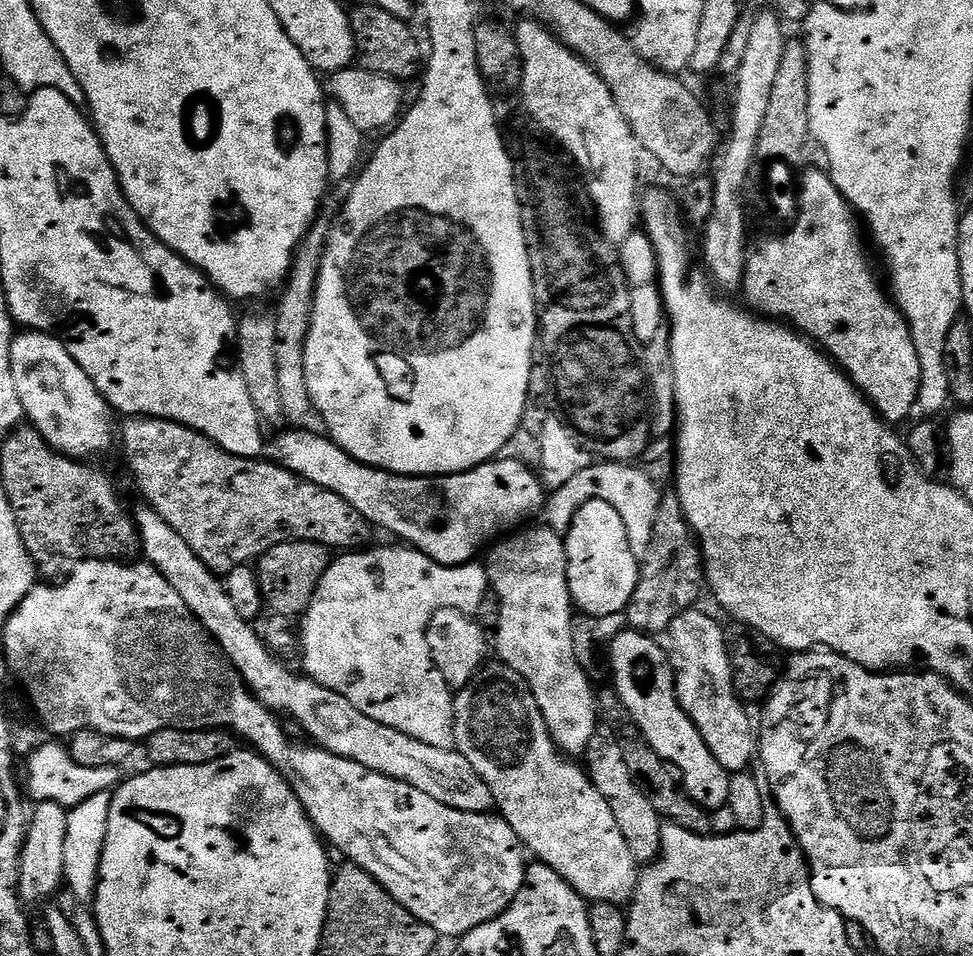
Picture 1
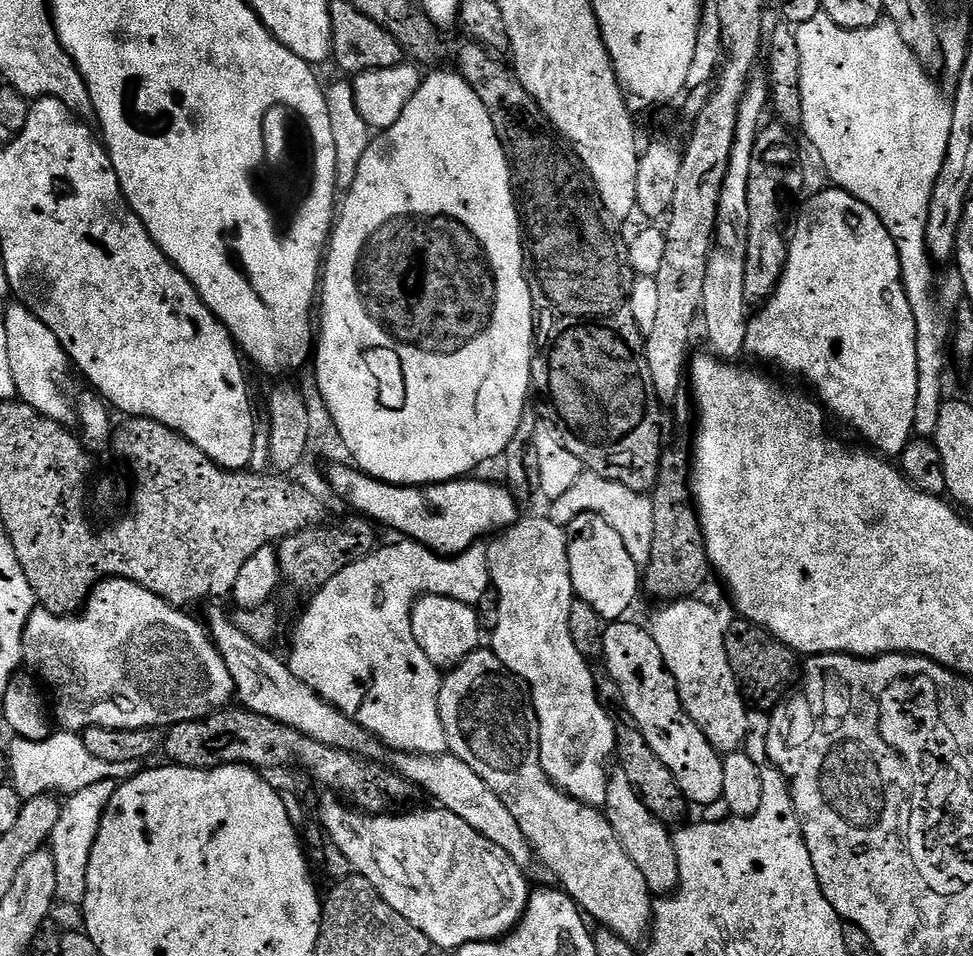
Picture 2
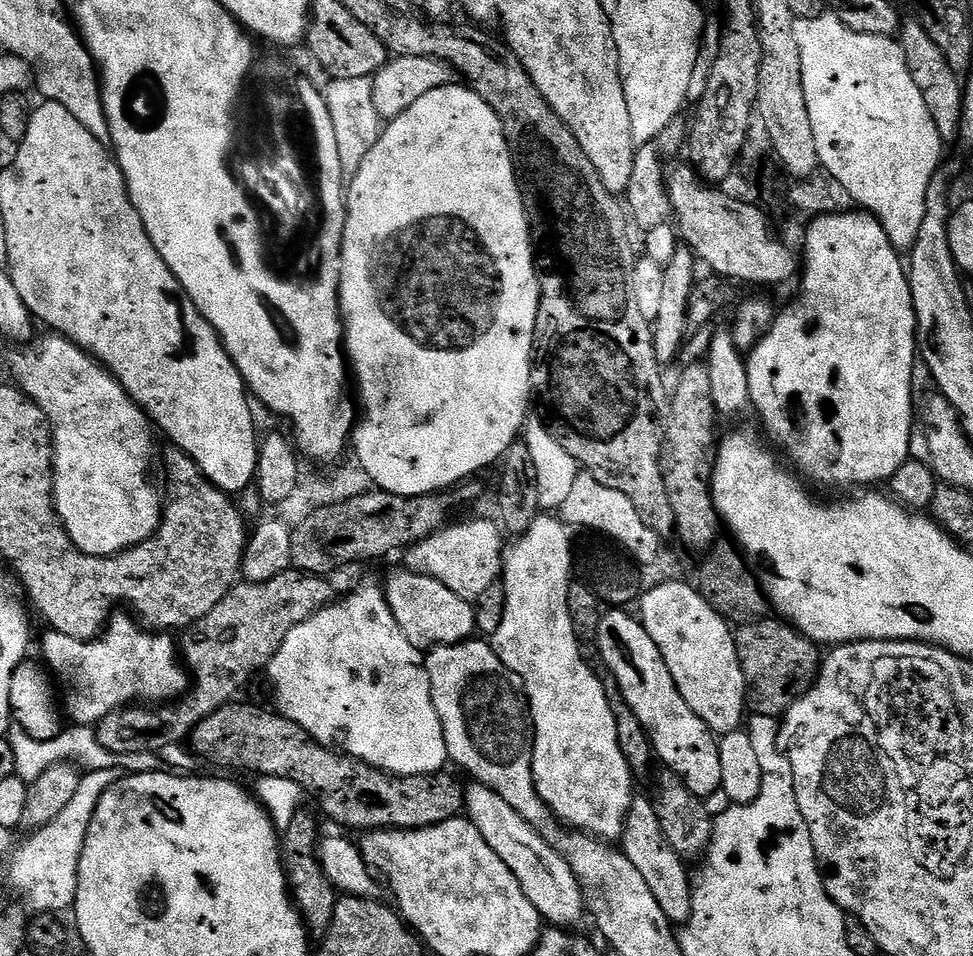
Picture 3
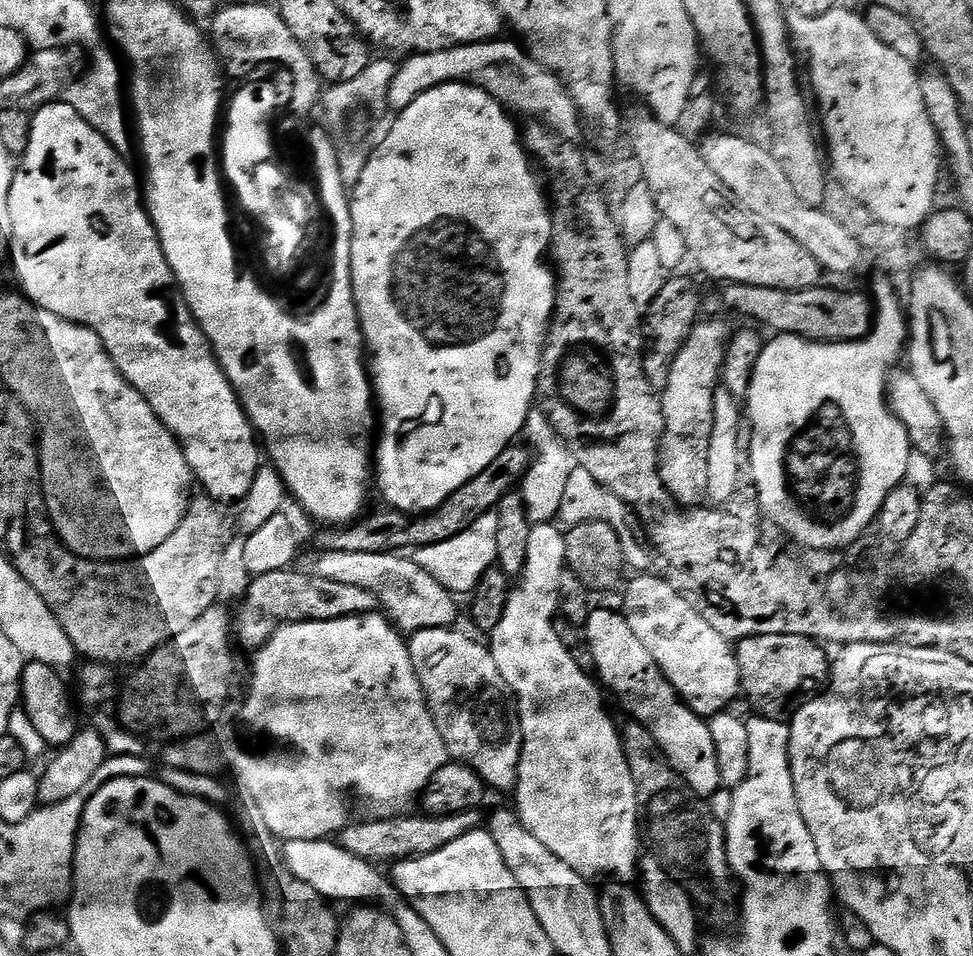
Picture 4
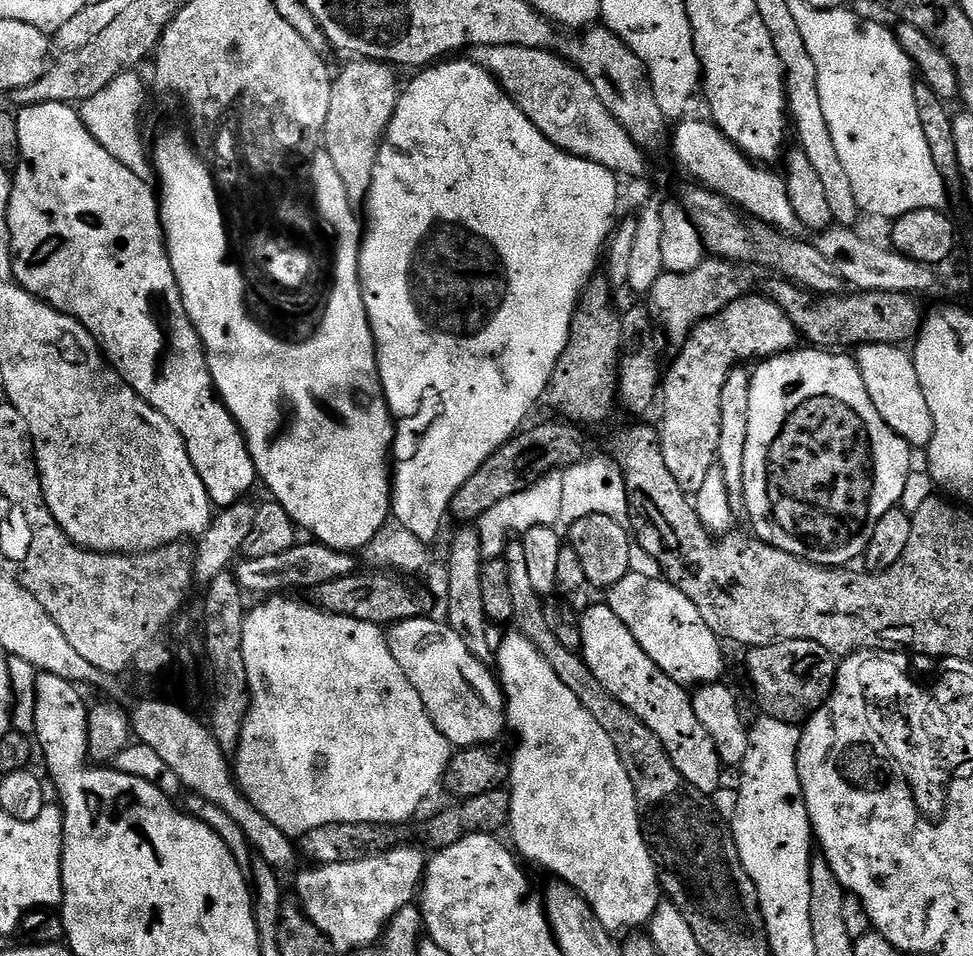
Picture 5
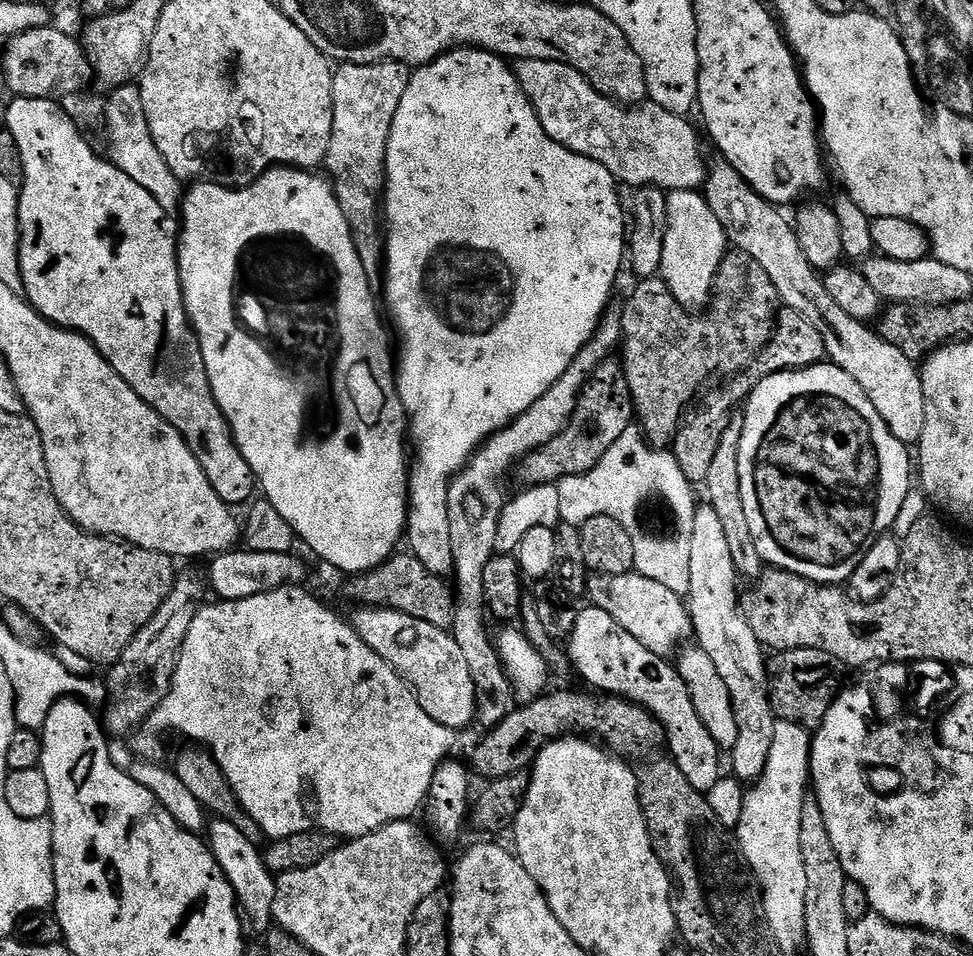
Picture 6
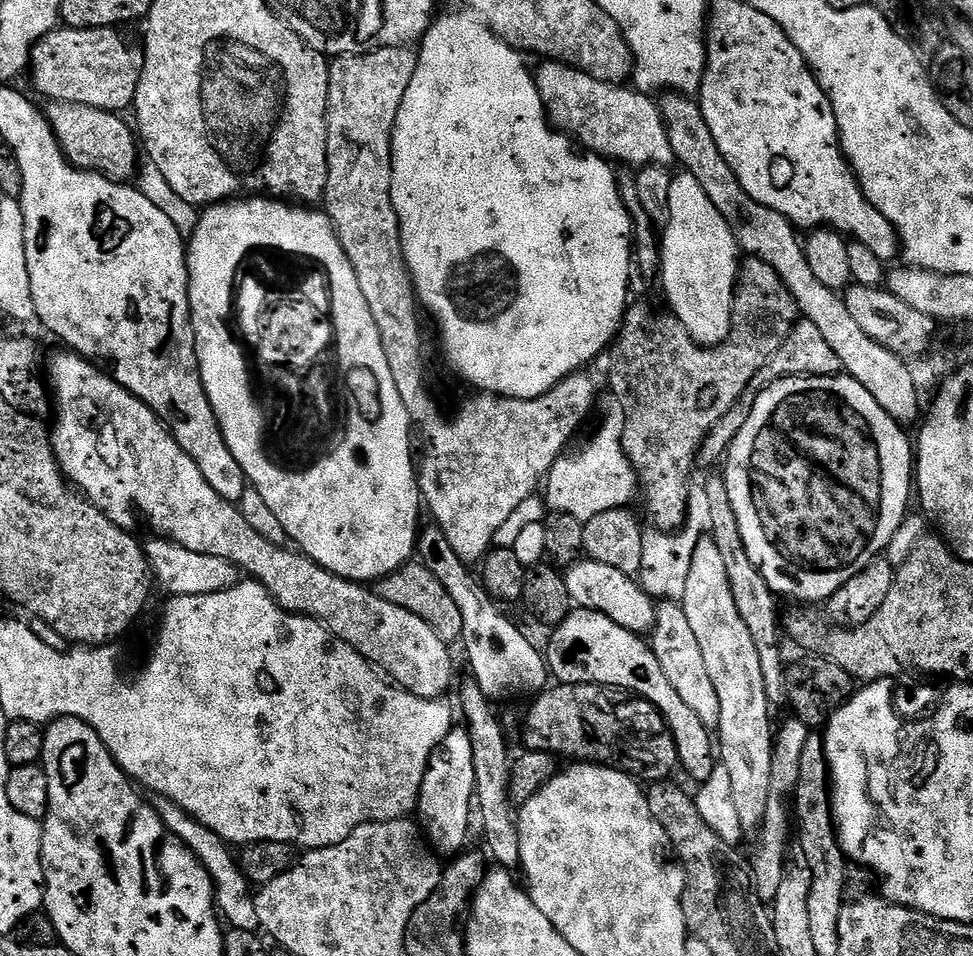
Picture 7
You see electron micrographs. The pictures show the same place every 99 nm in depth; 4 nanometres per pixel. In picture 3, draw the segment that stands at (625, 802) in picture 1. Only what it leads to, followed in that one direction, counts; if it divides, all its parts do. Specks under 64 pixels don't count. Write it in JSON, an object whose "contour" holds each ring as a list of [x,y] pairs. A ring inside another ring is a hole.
{"contour":[[[637,795],[632,802],[632,809],[629,810],[624,820],[624,834],[622,837],[622,851],[630,862],[642,873],[642,879],[646,886],[654,894],[658,906],[662,906],[662,914],[672,921],[673,925],[683,926],[688,923],[691,914],[693,877],[688,877],[686,861],[683,856],[673,850],[666,842],[662,834],[662,824],[658,822],[658,816],[651,799]]]}

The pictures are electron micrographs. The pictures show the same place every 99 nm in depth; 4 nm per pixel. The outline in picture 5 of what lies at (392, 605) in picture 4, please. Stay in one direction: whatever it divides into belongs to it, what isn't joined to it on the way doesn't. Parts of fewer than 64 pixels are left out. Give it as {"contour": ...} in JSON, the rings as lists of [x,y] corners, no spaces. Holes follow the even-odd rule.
{"contour":[[[313,540],[307,543],[297,543],[290,550],[269,557],[241,559],[234,568],[234,575],[239,585],[247,593],[258,592],[262,594],[261,596],[269,596],[290,592],[292,588],[314,590],[318,585],[349,576],[357,571],[357,559],[351,553],[334,551],[333,548]]]}

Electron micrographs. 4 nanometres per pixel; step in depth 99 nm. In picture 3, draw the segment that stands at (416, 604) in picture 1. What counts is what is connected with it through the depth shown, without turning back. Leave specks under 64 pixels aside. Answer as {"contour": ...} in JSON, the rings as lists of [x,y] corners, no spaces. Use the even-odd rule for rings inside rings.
{"contour":[[[468,520],[465,524],[445,526],[430,538],[407,549],[409,572],[418,572],[437,579],[438,582],[454,590],[463,600],[474,602],[490,585],[501,579],[504,567],[502,555],[502,528],[499,523],[488,520]],[[379,583],[378,585],[364,584],[361,588],[354,589],[345,600],[337,599],[318,614],[311,616],[306,622],[294,626],[294,630],[290,630],[290,634],[286,634],[282,646],[268,663],[266,675],[272,679],[272,684],[276,687],[277,706],[275,705],[275,707],[278,709],[279,715],[290,718],[295,724],[302,726],[302,730],[306,730],[326,748],[336,749],[345,756],[358,758],[370,766],[381,768],[391,776],[430,776],[441,771],[449,763],[442,722],[438,718],[438,710],[434,710],[432,701],[430,674],[425,653],[421,649],[415,648],[410,642],[410,638],[406,638],[406,634],[402,634],[402,626],[398,626],[392,613],[392,607],[388,605],[385,589]]]}

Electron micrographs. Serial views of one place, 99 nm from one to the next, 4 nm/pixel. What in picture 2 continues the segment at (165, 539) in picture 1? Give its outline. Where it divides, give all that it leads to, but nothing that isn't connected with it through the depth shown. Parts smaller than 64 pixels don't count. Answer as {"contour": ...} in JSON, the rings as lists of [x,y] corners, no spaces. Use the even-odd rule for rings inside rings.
{"contour":[[[212,606],[206,619],[208,634],[212,643],[222,654],[222,662],[226,662],[226,670],[230,670],[230,678],[234,678],[236,687],[235,699],[243,707],[254,714],[262,714],[274,722],[282,722],[302,734],[306,738],[314,738],[314,742],[322,742],[331,748],[341,748],[363,757],[371,762],[383,761],[385,745],[367,732],[353,717],[340,712],[333,704],[327,704],[306,682],[302,682],[293,674],[291,667],[284,664],[276,656],[268,653],[265,645],[254,642],[236,624],[231,615],[227,616],[222,609]],[[396,752],[394,758],[394,771],[403,780],[409,780],[417,789],[425,788],[436,799],[433,801],[439,807],[458,814],[462,822],[470,822],[470,826],[474,826],[474,830],[490,838],[494,846],[502,846],[502,850],[506,850],[506,854],[514,858],[517,866],[525,870],[531,869],[531,864],[534,864],[534,853],[526,834],[522,834],[518,822],[514,822],[514,817],[510,815],[510,810],[506,810],[502,798],[498,798],[498,794],[494,794],[494,790],[490,790],[490,786],[486,786],[486,782],[482,782],[482,778],[478,778],[478,774],[470,770],[470,766],[466,766],[466,762],[451,754],[420,756],[416,752]]]}

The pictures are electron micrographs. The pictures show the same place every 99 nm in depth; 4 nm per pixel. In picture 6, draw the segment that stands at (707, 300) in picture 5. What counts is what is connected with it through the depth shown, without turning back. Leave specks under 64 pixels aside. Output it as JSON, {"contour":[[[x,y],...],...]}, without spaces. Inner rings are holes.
{"contour":[[[735,250],[724,253],[722,266],[712,287],[712,299],[703,314],[683,308],[672,297],[662,278],[644,278],[637,284],[640,285],[629,294],[628,301],[623,301],[620,318],[624,377],[630,386],[635,419],[644,427],[645,434],[656,443],[653,445],[664,446],[675,440],[682,417],[697,399],[696,391],[711,376],[732,376],[742,371],[760,351],[761,355],[769,347],[782,301],[778,290],[774,290],[774,282],[770,282],[770,277],[766,275],[766,270],[762,270],[762,266],[758,266],[750,254]]]}

